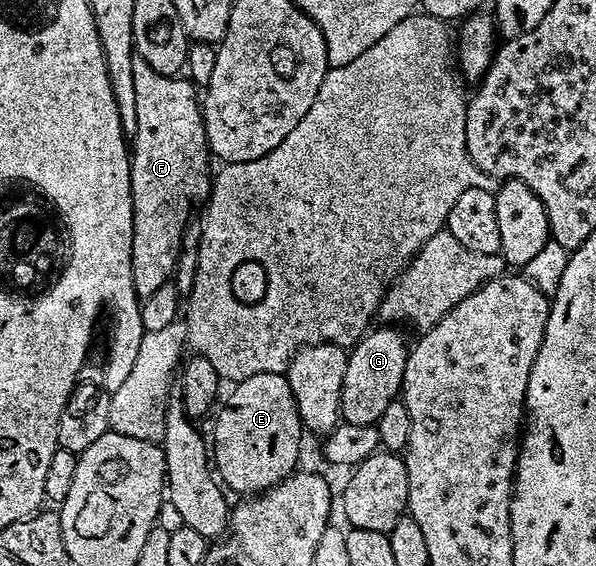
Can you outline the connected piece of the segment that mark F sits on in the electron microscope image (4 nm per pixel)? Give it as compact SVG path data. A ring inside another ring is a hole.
M137 55L132 58L132 79L136 85L136 130L132 134L130 158L130 189L134 207L132 278L136 294L145 298L156 294L160 286L171 283L175 275L178 257L182 255L182 238L192 224L190 200L206 202L210 199L212 153L206 142L200 92L189 79L156 74L156 70Z

